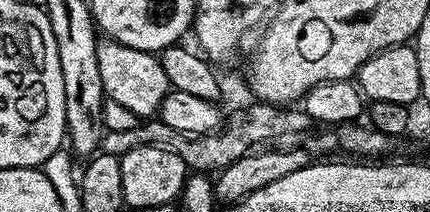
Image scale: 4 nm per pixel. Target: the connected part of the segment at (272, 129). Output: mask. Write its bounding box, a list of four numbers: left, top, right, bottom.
[103,101,312,173]

